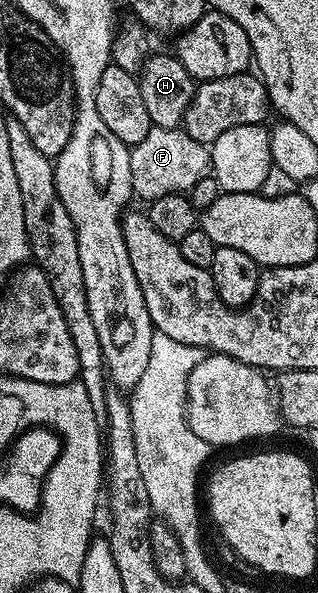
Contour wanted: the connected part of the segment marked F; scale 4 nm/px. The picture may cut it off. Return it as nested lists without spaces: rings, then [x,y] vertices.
[[[152,125],[149,136],[141,144],[130,147],[131,188],[136,199],[151,203],[161,196],[189,192],[197,180],[208,177],[212,151],[204,143],[193,140],[182,128]]]

